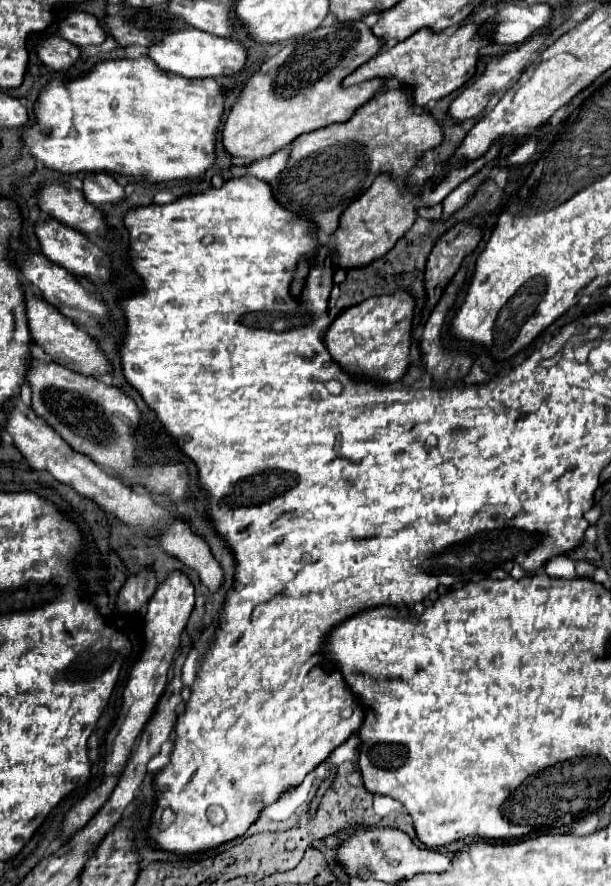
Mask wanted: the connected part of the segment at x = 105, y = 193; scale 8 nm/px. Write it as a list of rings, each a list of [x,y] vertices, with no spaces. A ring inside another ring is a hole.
[[[104,172],[90,174],[82,180],[82,192],[86,202],[92,206],[102,206],[102,204],[114,204],[124,198],[124,188],[116,184],[116,180]]]

